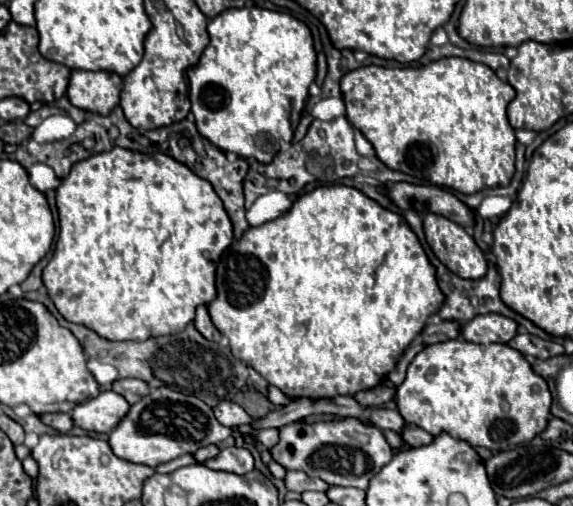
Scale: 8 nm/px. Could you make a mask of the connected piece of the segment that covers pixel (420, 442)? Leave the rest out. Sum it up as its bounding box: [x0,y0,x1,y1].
[402,425,432,447]

